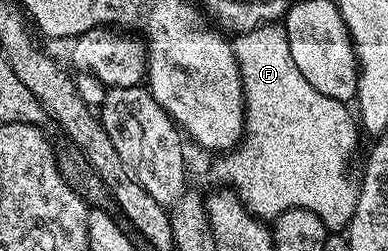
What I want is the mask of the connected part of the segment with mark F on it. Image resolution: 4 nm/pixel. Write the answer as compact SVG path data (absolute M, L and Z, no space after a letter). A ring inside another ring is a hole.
M281 23L261 24L259 28L253 28L247 32L237 33L233 37L234 57L238 63L240 70L240 78L242 79L242 101L246 103L246 122L242 130L242 139L230 149L229 152L223 152L217 157L218 160L211 166L210 172L219 181L219 185L225 186L231 192L235 192L240 198L240 202L254 216L261 218L263 221L273 221L281 212L287 212L293 208L303 208L304 210L312 210L326 224L327 229L342 230L347 227L352 218L352 214L356 210L356 202L358 201L358 184L350 176L346 176L346 163L350 160L350 155L354 152L354 146L360 137L359 129L356 127L355 117L352 115L351 109L345 103L336 101L335 98L328 98L327 95L320 94L319 90L314 90L308 84L307 79L300 74L296 65L292 62L291 51L288 46L288 38Z

